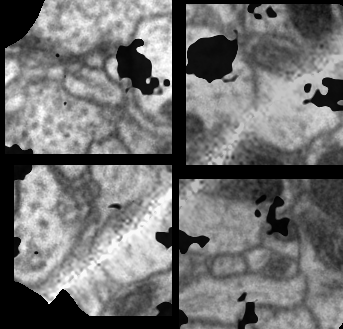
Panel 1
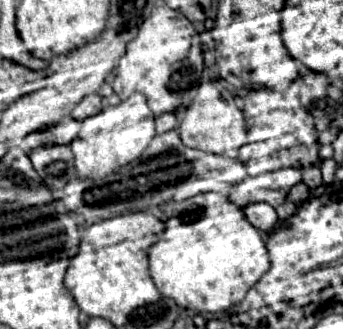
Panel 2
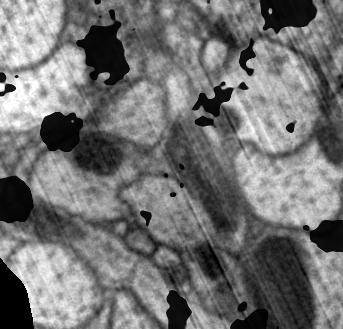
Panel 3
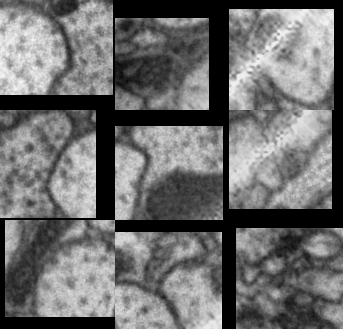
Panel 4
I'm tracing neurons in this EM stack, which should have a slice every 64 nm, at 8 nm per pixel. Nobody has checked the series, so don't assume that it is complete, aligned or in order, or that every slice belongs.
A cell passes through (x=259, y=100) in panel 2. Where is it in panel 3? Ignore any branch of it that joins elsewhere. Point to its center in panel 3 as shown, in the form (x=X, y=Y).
(x=137, y=50)

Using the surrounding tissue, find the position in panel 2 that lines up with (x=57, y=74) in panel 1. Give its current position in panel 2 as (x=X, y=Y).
(x=312, y=178)

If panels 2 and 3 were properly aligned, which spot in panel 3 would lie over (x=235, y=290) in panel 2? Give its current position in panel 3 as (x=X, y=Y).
(x=293, y=62)

